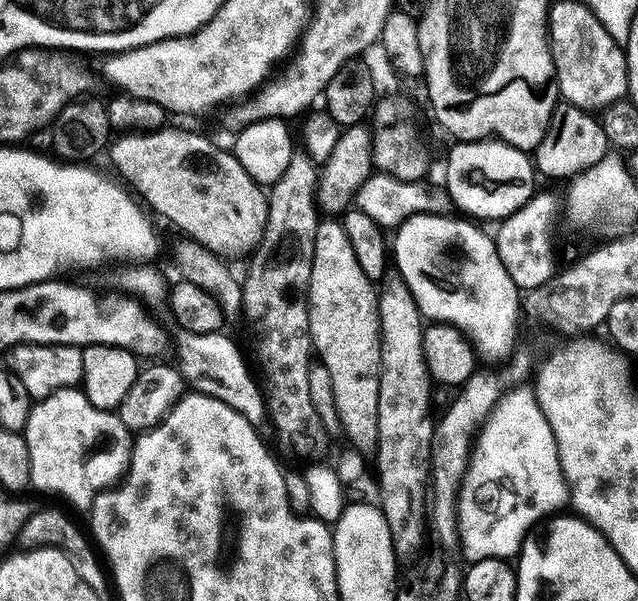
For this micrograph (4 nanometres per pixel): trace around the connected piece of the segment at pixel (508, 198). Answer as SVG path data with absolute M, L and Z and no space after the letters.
M495 137L491 139L473 139L469 143L456 141L451 145L453 147L448 151L448 160L444 163L445 184L443 183L443 186L446 188L451 206L460 210L457 212L463 213L476 221L481 221L480 219L503 221L509 219L518 208L526 205L526 201L532 198L534 194L532 186L535 185L536 179L538 180L538 175L534 170L534 163L529 152L519 151L517 147L502 143Z

